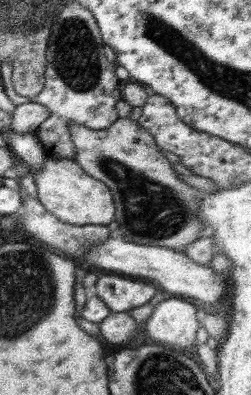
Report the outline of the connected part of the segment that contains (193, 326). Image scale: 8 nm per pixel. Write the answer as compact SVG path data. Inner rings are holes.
M174 298L160 301L144 321L144 326L154 342L194 349L197 330L201 327L196 319L196 307Z

